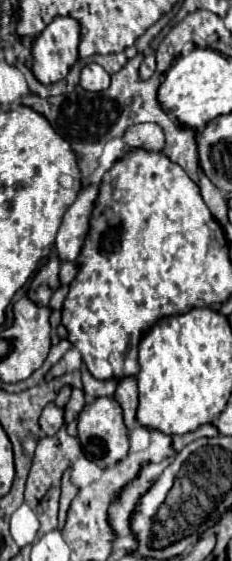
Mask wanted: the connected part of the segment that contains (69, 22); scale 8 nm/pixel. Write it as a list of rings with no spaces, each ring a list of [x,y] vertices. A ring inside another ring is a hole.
[[[57,17],[33,43],[33,73],[49,85],[61,81],[79,57],[81,25],[73,17]]]

